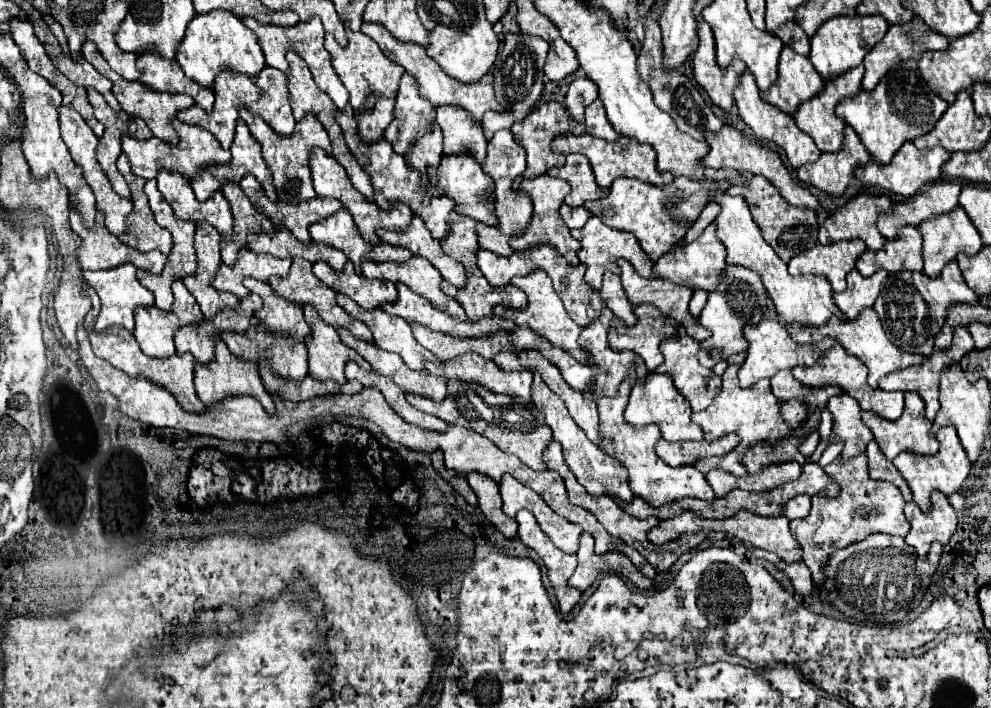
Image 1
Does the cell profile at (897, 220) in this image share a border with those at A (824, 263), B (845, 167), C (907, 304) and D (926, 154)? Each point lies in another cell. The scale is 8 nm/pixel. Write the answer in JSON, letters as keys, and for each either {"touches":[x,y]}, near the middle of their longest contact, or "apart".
{"A":"apart","B":"apart","C":"apart","D":{"touches":[923,186]}}

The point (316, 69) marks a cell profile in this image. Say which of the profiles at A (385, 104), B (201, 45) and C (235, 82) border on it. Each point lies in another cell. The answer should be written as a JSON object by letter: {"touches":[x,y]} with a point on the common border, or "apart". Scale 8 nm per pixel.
{"A":{"touches":[334,68]},"B":{"touches":[256,39]},"C":{"touches":[276,68]}}

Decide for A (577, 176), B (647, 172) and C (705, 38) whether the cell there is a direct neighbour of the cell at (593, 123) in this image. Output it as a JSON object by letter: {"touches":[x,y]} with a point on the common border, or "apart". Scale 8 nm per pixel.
{"A":"apart","B":{"touches":[602,138]},"C":"apart"}

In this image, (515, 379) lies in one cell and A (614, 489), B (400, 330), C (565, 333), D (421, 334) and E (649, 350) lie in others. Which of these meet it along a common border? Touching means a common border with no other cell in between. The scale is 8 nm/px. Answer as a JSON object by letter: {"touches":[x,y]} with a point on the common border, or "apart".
{"A":{"touches":[531,385]},"B":{"touches":[431,361]},"C":"apart","D":{"touches":[465,353]},"E":"apart"}

